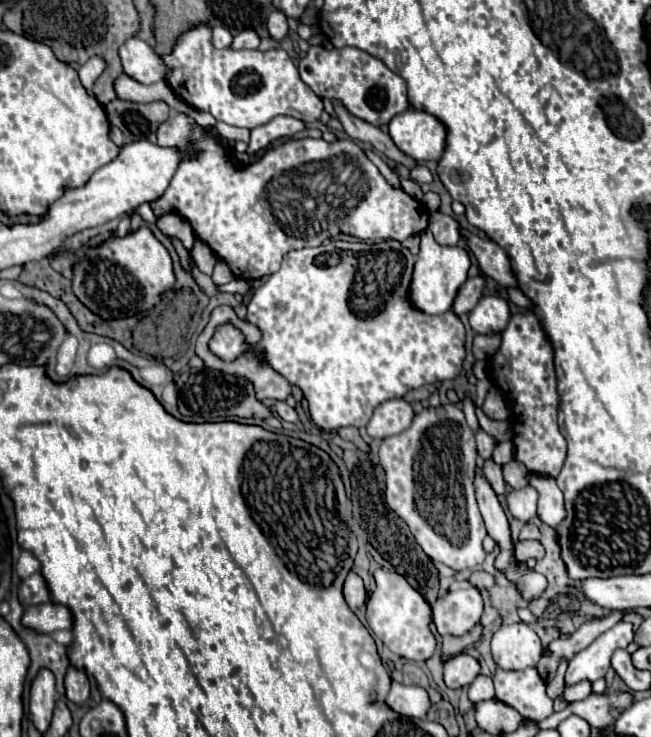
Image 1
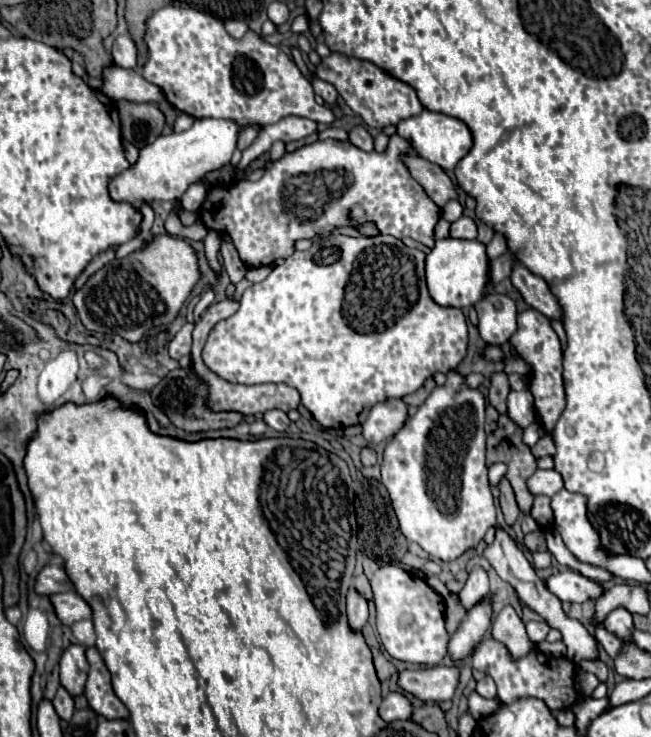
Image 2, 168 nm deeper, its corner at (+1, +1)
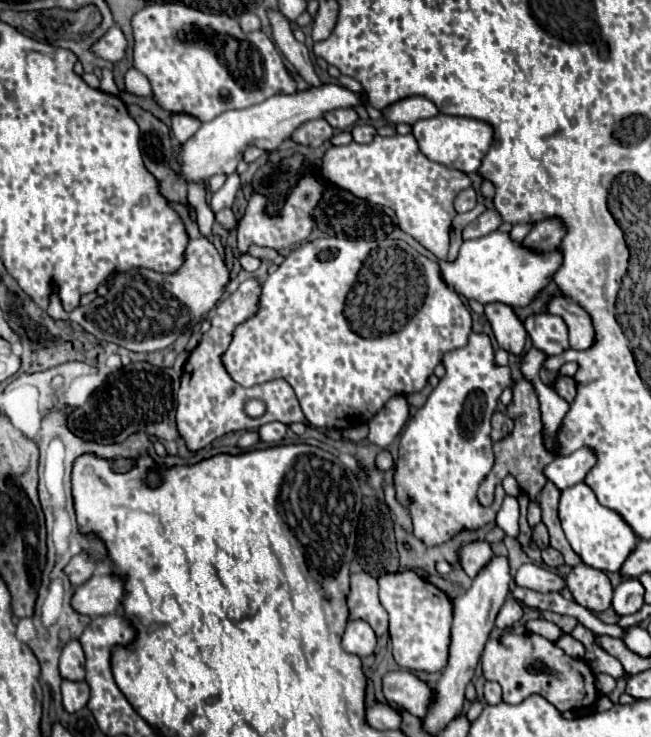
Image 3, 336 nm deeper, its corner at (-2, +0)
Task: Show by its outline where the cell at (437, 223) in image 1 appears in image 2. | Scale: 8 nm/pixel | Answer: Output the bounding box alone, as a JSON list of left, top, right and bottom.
[451,217,477,239]

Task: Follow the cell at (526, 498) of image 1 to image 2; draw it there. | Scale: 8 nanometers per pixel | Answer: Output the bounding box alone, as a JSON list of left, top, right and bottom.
[527,469,563,495]

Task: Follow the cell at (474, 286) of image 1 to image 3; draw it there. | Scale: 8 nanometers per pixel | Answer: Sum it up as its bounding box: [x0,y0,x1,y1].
[522,218,564,254]

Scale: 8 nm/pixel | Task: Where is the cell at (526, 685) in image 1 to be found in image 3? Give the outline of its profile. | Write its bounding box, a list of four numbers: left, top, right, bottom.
[482,632,598,712]

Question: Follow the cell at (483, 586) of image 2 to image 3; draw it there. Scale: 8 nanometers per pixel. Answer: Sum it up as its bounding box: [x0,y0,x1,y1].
[460,542,492,578]

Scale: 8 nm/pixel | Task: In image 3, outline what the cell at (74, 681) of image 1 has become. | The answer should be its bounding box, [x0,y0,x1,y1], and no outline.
[60,640,84,682]

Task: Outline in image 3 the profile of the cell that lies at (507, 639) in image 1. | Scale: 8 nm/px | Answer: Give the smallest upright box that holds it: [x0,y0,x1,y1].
[496,598,522,630]

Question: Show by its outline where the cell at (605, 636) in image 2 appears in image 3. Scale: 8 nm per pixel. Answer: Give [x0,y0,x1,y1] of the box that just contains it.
[566,564,612,612]

